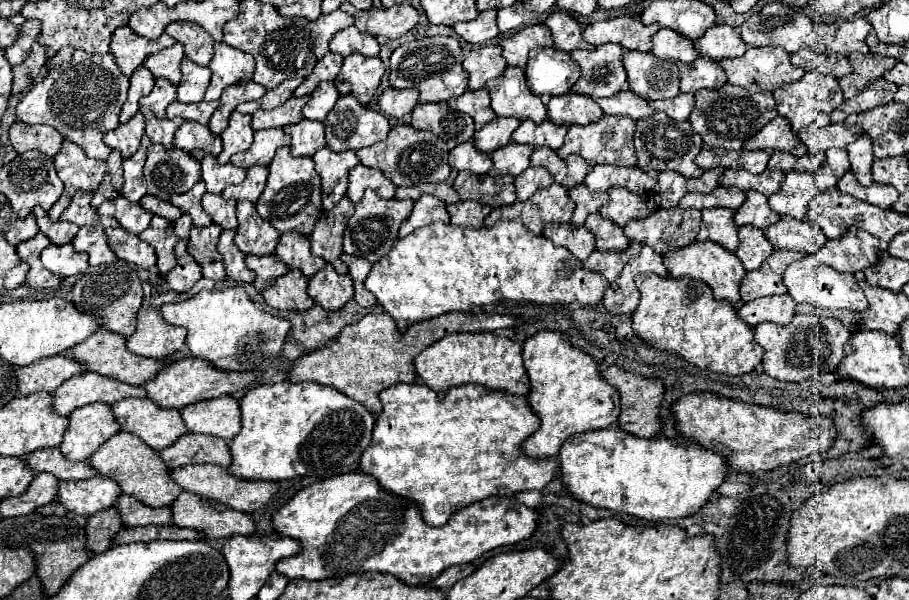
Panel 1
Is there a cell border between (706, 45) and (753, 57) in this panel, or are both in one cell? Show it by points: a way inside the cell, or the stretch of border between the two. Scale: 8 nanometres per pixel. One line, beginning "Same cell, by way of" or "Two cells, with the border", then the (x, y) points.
Two cells, with the border (719, 63), (723, 59), (730, 59), (738, 56), (743, 56), (744, 52), (746, 52), (746, 50), (749, 47)

